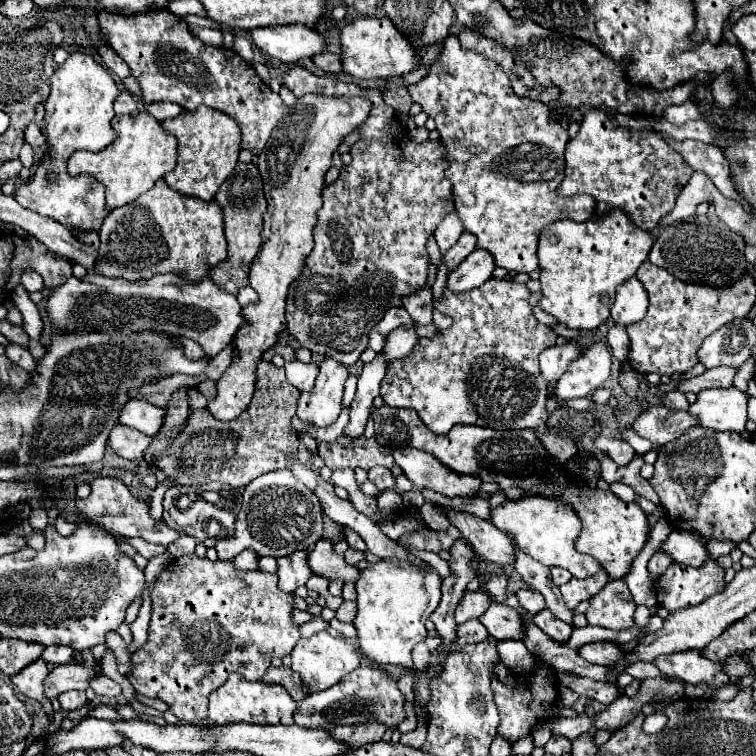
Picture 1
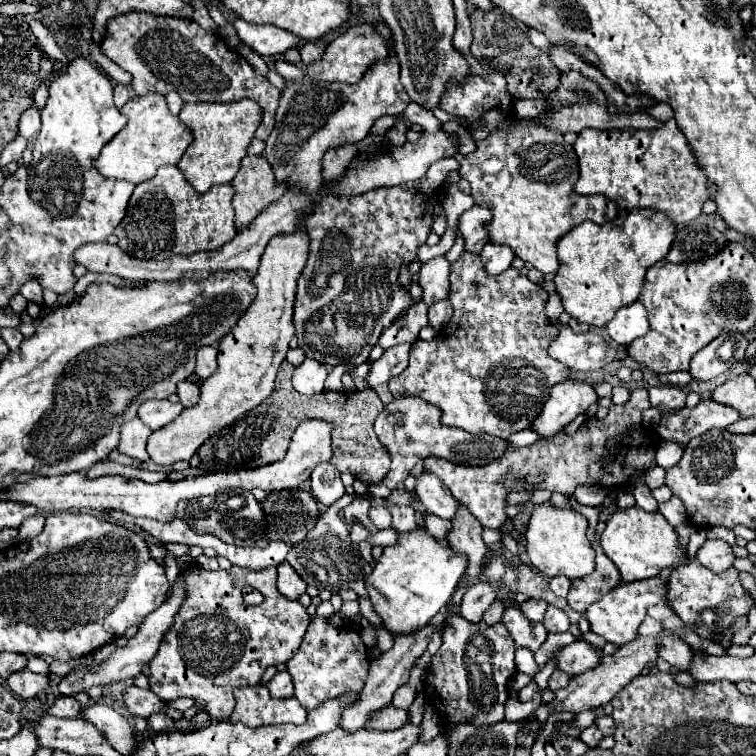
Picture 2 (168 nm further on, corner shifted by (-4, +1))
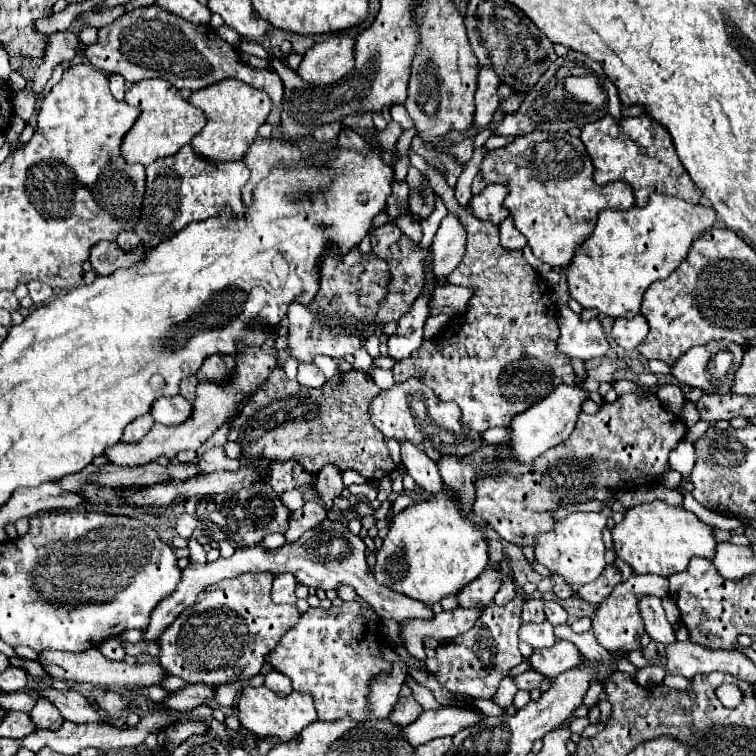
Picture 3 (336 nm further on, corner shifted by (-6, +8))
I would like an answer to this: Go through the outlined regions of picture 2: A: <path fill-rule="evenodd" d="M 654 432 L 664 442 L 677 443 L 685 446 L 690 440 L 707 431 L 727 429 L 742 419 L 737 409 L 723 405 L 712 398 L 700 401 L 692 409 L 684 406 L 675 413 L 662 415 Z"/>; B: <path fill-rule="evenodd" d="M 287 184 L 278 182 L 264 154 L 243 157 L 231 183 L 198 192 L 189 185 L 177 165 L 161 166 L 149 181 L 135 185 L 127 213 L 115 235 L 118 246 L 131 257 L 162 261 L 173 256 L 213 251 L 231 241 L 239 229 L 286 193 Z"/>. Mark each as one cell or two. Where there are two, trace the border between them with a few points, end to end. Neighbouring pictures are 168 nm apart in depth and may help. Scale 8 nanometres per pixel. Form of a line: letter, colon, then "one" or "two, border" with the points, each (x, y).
A: one
B: two, border (231, 183), (234, 189), (231, 204), (234, 210), (234, 226), (236, 230)

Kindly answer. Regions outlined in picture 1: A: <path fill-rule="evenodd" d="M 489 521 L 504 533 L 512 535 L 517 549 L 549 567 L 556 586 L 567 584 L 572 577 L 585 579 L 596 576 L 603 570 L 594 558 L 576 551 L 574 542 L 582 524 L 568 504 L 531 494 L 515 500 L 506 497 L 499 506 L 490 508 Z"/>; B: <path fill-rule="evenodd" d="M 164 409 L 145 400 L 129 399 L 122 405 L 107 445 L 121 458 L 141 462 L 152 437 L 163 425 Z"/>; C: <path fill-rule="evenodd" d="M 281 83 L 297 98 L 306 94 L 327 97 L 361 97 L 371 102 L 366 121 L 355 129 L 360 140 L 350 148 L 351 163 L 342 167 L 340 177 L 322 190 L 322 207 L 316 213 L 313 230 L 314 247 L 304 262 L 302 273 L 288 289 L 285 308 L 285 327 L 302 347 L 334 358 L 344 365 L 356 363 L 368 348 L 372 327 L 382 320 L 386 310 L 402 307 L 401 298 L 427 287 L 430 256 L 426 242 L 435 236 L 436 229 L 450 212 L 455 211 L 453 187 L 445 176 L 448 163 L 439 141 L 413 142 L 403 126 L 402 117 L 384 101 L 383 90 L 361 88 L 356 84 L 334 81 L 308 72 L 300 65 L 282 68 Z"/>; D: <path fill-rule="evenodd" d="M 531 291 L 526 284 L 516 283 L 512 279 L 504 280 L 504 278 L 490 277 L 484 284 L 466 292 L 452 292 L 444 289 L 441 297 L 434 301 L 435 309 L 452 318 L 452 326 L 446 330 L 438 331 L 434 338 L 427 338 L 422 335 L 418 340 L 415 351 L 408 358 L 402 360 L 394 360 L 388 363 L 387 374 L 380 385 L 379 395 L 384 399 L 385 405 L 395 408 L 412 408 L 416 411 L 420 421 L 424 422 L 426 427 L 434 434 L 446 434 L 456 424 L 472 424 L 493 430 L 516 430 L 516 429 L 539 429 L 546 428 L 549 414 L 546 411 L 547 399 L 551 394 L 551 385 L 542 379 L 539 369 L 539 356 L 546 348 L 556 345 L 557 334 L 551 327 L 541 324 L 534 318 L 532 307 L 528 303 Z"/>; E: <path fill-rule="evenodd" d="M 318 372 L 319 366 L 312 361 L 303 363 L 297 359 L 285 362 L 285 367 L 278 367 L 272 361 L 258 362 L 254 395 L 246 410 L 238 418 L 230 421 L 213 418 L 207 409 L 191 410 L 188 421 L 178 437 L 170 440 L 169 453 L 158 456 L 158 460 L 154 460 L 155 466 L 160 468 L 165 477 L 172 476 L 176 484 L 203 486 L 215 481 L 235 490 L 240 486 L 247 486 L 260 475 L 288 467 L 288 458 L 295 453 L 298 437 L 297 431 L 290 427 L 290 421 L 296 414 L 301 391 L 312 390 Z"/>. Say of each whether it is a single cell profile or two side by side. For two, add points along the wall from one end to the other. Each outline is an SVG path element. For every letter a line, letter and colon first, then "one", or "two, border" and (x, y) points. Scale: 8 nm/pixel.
A: two, border (549, 567), (558, 566), (564, 568), (573, 576)
B: two, border (117, 423), (133, 427), (151, 437)
C: one
D: one
E: two, border (285, 367), (285, 377), (300, 391)

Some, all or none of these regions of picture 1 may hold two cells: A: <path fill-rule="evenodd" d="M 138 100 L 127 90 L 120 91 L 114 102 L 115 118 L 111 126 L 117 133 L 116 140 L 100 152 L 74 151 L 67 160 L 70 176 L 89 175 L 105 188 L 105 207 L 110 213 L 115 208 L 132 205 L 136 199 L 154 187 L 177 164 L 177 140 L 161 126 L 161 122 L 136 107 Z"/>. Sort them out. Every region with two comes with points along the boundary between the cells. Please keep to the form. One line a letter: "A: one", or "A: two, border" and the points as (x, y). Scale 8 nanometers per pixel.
A: two, border (140, 109), (135, 113), (115, 115)

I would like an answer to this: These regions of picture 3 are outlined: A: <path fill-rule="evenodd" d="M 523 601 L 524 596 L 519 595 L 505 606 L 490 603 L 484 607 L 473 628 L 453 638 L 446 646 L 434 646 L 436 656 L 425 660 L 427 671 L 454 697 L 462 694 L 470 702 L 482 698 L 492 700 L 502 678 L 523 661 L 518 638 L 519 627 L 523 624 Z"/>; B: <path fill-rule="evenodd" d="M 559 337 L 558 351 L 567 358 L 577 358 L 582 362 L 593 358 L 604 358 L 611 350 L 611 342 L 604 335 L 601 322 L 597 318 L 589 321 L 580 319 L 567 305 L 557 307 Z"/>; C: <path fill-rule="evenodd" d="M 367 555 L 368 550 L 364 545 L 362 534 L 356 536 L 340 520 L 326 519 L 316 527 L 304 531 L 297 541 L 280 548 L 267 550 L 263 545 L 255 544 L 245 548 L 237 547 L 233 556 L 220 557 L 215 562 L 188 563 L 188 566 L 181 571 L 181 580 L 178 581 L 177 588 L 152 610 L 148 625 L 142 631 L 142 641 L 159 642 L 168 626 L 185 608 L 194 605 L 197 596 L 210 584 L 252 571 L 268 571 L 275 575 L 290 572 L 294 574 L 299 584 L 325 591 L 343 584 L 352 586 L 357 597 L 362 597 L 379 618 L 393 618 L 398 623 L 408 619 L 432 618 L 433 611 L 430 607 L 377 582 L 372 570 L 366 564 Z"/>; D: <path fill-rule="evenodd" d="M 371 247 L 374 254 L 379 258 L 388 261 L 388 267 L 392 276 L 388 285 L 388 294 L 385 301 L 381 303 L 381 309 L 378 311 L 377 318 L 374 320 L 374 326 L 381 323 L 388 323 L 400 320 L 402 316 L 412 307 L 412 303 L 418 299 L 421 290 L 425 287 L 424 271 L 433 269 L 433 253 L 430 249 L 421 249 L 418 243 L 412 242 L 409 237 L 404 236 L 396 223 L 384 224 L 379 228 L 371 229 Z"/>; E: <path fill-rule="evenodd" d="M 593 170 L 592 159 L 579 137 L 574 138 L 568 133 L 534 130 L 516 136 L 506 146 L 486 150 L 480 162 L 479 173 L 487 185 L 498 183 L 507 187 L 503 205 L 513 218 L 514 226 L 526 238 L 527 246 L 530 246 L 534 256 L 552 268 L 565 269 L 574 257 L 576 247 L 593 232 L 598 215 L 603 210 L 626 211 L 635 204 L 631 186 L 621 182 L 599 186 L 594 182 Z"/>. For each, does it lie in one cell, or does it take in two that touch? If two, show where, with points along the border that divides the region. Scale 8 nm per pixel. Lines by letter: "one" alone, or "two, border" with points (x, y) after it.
A: one
B: one
C: one
D: one
E: one

